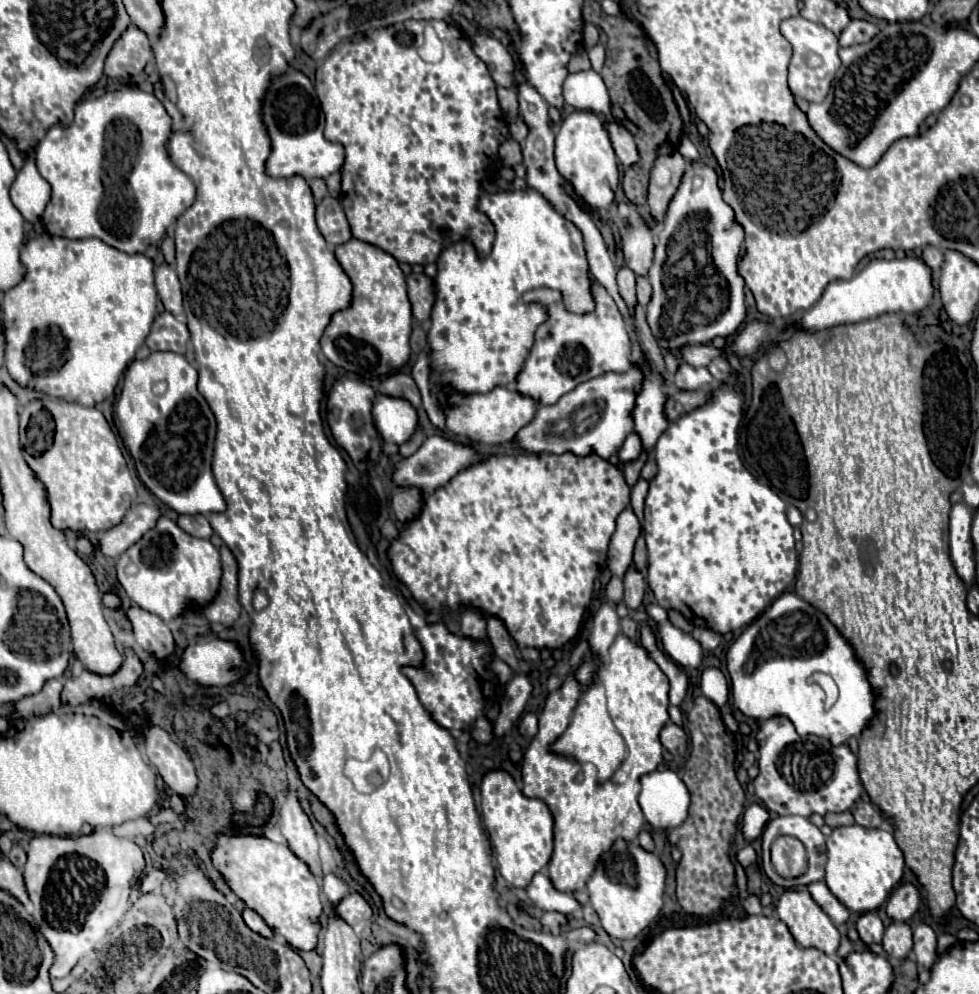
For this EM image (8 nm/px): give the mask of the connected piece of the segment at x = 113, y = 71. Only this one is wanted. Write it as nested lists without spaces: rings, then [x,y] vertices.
[[[133,23],[123,31],[115,41],[111,53],[105,61],[105,75],[109,77],[127,77],[143,71],[147,61],[153,57],[149,37],[135,27]]]

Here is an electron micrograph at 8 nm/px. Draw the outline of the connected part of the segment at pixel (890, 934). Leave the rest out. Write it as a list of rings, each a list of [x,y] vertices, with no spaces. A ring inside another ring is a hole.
[[[893,921],[883,935],[883,947],[891,955],[891,961],[897,963],[907,957],[913,947],[913,933],[905,921]]]

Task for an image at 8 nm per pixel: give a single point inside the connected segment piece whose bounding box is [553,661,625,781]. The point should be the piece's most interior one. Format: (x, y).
(592, 737)

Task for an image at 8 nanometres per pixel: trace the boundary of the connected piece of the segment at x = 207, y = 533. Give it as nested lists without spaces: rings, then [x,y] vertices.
[[[179,515],[177,523],[181,529],[185,529],[193,537],[209,539],[213,535],[213,529],[211,529],[209,521],[205,519],[205,515]]]

